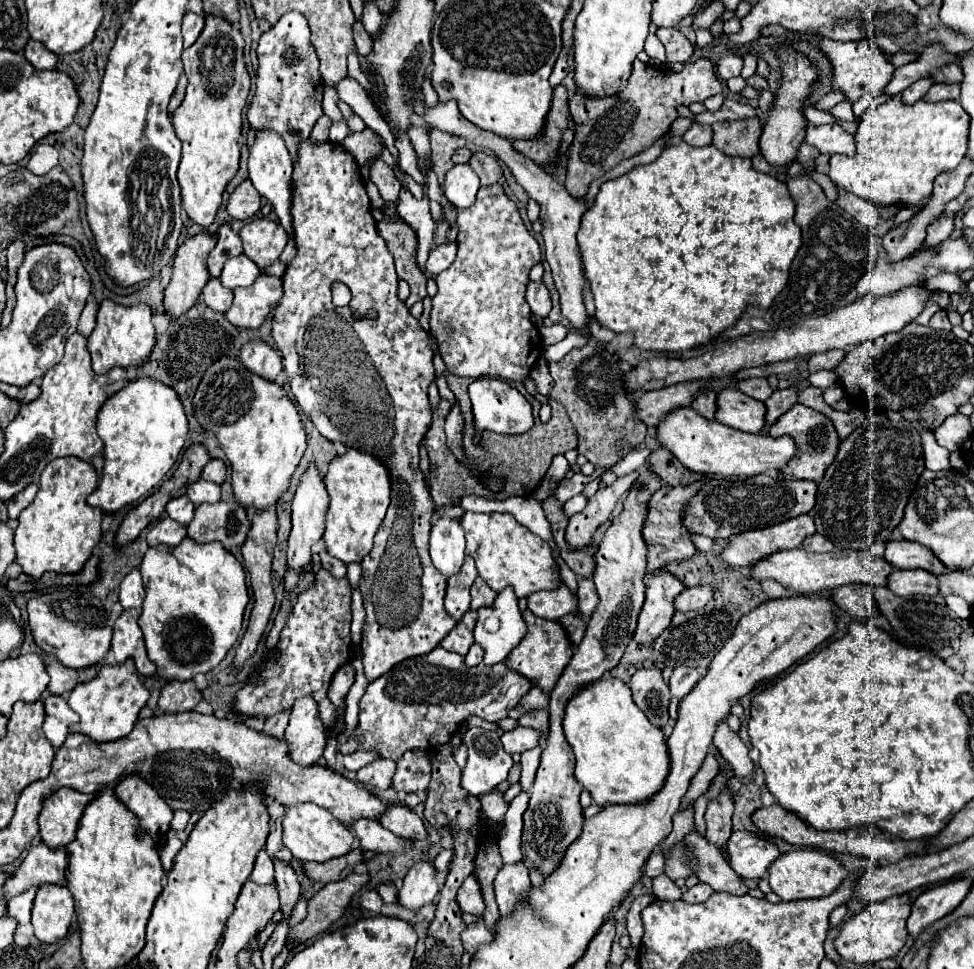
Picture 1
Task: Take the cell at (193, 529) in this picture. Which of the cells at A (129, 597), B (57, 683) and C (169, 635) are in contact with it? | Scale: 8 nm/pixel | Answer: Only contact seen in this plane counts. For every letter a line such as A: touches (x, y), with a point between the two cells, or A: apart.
A: apart
B: apart
C: touches (205, 542)

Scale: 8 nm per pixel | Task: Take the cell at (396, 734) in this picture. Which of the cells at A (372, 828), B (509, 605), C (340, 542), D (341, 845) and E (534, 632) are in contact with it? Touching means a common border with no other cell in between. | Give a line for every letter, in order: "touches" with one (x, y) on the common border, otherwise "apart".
A: apart
B: touches (493, 664)
C: apart
D: apart
E: touches (518, 673)

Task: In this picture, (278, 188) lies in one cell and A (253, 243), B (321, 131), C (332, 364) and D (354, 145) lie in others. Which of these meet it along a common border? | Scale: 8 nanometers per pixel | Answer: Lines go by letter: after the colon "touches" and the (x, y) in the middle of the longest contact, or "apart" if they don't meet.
A: touches (283, 229)
B: apart
C: touches (290, 201)
D: apart

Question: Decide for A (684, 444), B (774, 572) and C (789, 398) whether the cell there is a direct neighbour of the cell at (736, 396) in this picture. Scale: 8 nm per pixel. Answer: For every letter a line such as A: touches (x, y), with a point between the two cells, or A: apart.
A: touches (735, 428)
B: apart
C: touches (764, 417)

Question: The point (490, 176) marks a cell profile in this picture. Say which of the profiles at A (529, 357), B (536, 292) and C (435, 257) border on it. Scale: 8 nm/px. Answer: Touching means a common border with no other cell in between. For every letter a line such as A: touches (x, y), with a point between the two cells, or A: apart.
A: touches (491, 184)
B: apart
C: apart

